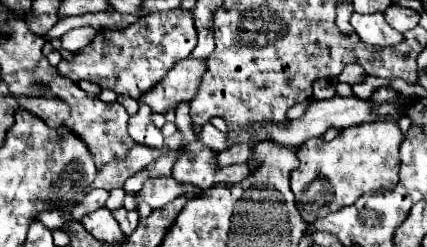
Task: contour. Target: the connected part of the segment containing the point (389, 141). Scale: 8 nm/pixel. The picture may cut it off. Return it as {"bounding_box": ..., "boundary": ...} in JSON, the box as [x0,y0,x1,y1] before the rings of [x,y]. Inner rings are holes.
{"bounding_box":[290,122,404,222],"boundary":[[[372,122],[372,124],[360,124],[342,130],[342,134],[330,142],[322,138],[312,138],[304,142],[300,148],[300,168],[296,168],[290,174],[290,186],[296,196],[296,206],[304,218],[304,222],[314,222],[322,216],[328,216],[330,212],[336,212],[344,206],[354,204],[362,194],[378,192],[378,190],[392,190],[398,182],[398,168],[400,168],[400,156],[398,148],[402,144],[404,136],[396,122]]]}

